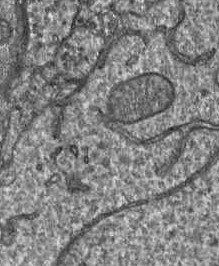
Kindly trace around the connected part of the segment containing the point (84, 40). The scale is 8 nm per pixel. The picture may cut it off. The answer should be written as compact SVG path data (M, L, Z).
M86 26L74 27L59 46L53 65L68 81L83 82L98 62L105 43L102 34L95 34Z

